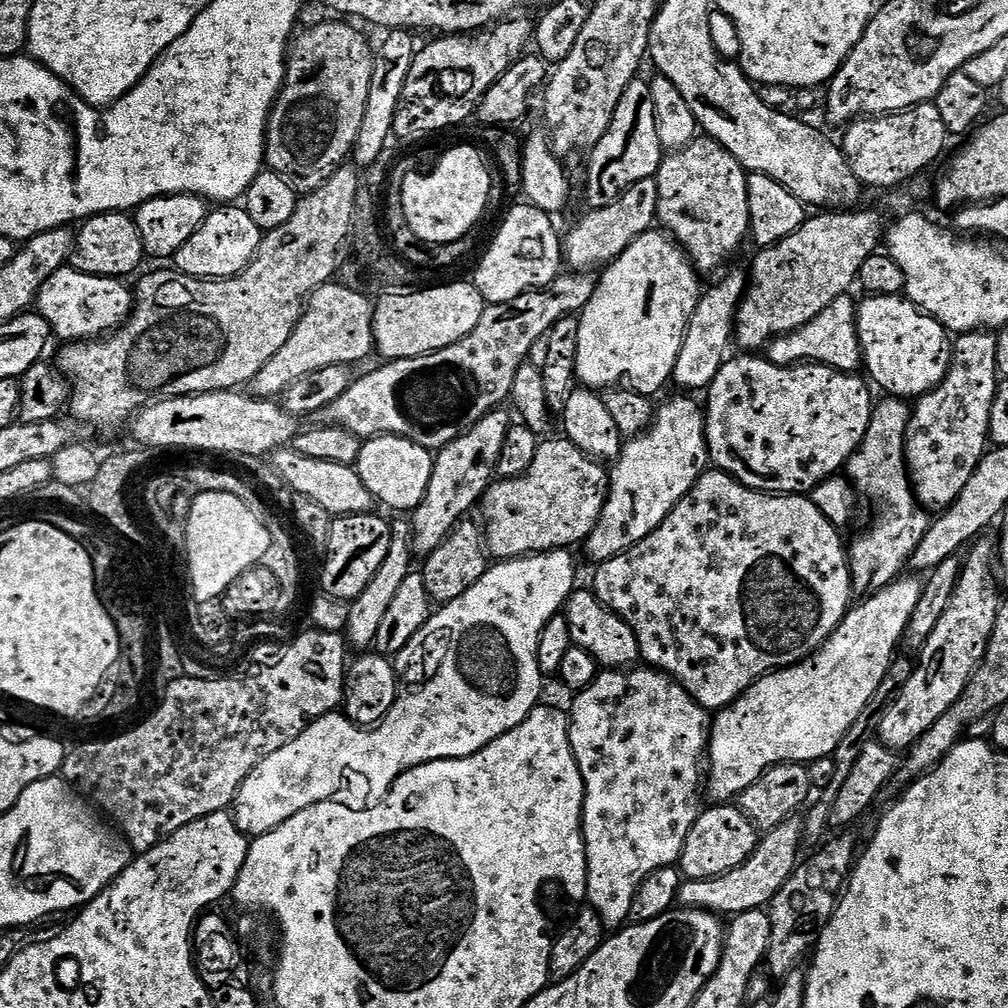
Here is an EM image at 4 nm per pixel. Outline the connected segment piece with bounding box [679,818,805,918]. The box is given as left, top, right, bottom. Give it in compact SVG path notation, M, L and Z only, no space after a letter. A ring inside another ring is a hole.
M793 818L774 826L760 837L760 844L750 854L750 858L742 866L730 870L724 876L709 880L684 880L680 886L679 903L686 908L702 908L706 912L719 914L724 918L741 916L755 908L764 910L786 886L790 874L800 863L802 853L800 846L804 841L804 821Z

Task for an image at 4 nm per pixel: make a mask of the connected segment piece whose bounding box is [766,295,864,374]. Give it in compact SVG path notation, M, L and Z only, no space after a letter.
M851 295L839 296L818 314L806 326L802 326L797 332L790 332L786 336L780 336L772 341L766 349L766 359L771 364L777 364L783 368L791 368L794 364L825 364L827 368L833 368L839 372L856 374L861 371L864 355L860 349L860 339L856 329L857 301Z

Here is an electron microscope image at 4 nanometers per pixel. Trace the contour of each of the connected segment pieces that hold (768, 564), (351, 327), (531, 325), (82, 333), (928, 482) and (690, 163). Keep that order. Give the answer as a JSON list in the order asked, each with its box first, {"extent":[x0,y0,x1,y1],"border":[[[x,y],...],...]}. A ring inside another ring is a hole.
[{"extent":[596,470,853,710],"border":[[[719,470],[705,471],[700,481],[670,510],[670,514],[642,542],[627,548],[620,556],[603,561],[596,572],[596,596],[614,614],[618,614],[634,630],[640,643],[640,659],[649,668],[665,672],[677,680],[688,693],[706,710],[727,708],[751,686],[755,680],[769,676],[792,664],[800,664],[806,657],[817,652],[834,634],[844,620],[848,609],[853,607],[852,575],[848,569],[846,544],[840,541],[841,533],[829,522],[826,514],[804,494],[769,494],[755,492],[742,486],[730,474]]]},{"extent":[250,282,374,398],"border":[[[329,282],[316,291],[296,324],[294,334],[290,334],[286,346],[258,370],[252,379],[250,388],[260,398],[280,398],[284,391],[298,378],[310,374],[314,370],[322,370],[322,366],[346,364],[356,366],[374,352],[374,334],[372,333],[372,310],[374,304],[363,292],[350,290],[345,284]]]},{"extent":[323,271,597,450],"border":[[[569,271],[557,276],[556,281],[547,288],[537,288],[535,292],[527,292],[510,302],[488,304],[482,318],[478,318],[478,326],[474,326],[474,330],[470,330],[466,338],[437,352],[405,360],[390,360],[381,363],[381,368],[376,368],[365,376],[357,375],[346,394],[324,408],[323,423],[345,428],[361,438],[401,436],[429,450],[444,448],[454,442],[454,438],[470,431],[487,412],[497,411],[503,405],[500,403],[503,400],[505,403],[511,397],[514,374],[518,374],[520,367],[528,363],[530,346],[545,339],[560,319],[583,312],[597,283],[595,275]]]},{"extent":[34,266,134,342],"border":[[[65,266],[57,270],[54,274],[50,274],[50,278],[46,278],[46,282],[38,290],[36,295],[36,302],[34,305],[35,311],[42,317],[42,319],[52,327],[52,336],[58,338],[61,336],[61,341],[64,342],[83,342],[86,340],[94,340],[103,337],[105,334],[111,334],[132,315],[132,309],[134,307],[134,292],[131,287],[127,288],[125,281],[120,278],[113,278],[110,276],[95,276],[94,274],[86,274],[85,272],[79,272],[77,268],[71,266]]]},{"extent":[904,330,999,514],"border":[[[988,330],[966,332],[955,337],[954,343],[952,344],[950,370],[946,374],[944,381],[942,381],[933,392],[928,392],[926,395],[919,397],[919,399],[915,401],[914,407],[912,408],[912,417],[908,423],[908,429],[906,430],[904,461],[908,463],[908,478],[912,481],[912,493],[916,496],[916,501],[919,502],[921,508],[927,510],[929,513],[939,514],[943,512],[945,508],[949,508],[958,498],[958,494],[962,494],[962,486],[966,486],[966,482],[970,482],[970,474],[974,474],[974,470],[978,470],[980,460],[990,444],[990,414],[992,413],[992,407],[994,406],[994,398],[996,397],[999,376],[998,346],[996,345],[995,335]]]},{"extent":[654,138,749,273],"border":[[[711,138],[692,140],[677,152],[665,155],[660,163],[654,177],[658,182],[657,221],[665,224],[663,227],[684,249],[697,273],[719,273],[740,243],[749,239],[748,177],[738,158]]]}]

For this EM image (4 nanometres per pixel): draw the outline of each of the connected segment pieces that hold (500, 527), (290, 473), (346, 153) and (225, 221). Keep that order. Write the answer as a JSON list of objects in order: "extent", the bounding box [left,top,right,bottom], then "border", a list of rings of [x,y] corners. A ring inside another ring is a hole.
[{"extent":[482,438,609,561],"border":[[[544,438],[540,440],[538,450],[534,454],[534,462],[530,462],[530,470],[526,474],[519,476],[514,480],[497,479],[488,485],[488,491],[484,493],[482,509],[484,508],[484,520],[482,519],[482,531],[484,534],[484,543],[486,551],[493,561],[517,560],[519,556],[534,556],[537,552],[555,552],[557,550],[568,550],[573,546],[571,544],[583,545],[587,541],[588,535],[598,526],[598,518],[604,509],[604,503],[608,501],[608,477],[609,469],[599,460],[593,460],[592,457],[582,454],[578,446],[574,446],[566,438],[552,440],[553,438]]]},{"extent":[270,448,374,517],"border":[[[291,448],[280,449],[270,460],[276,474],[284,481],[285,485],[291,489],[293,493],[299,496],[310,498],[312,501],[322,506],[324,510],[332,514],[333,517],[337,516],[353,516],[354,514],[364,515],[367,512],[373,511],[374,501],[370,490],[366,490],[366,482],[362,482],[362,478],[356,473],[355,467],[340,463],[322,462],[321,459],[310,459],[304,455],[300,455],[293,451]]]},{"extent":[264,22,374,194],"border":[[[340,22],[344,24],[312,24],[309,28],[301,27],[299,31],[293,35],[290,41],[291,51],[288,53],[288,59],[286,61],[286,67],[284,70],[284,86],[280,89],[280,93],[278,94],[278,98],[276,99],[276,104],[272,108],[272,113],[270,114],[270,118],[268,119],[268,130],[264,133],[264,159],[266,161],[267,167],[271,169],[273,172],[277,172],[277,174],[285,181],[291,188],[295,190],[298,194],[307,194],[313,192],[314,190],[318,190],[318,186],[322,186],[322,182],[326,182],[326,178],[330,178],[335,172],[337,172],[340,168],[345,167],[346,161],[351,157],[352,147],[354,146],[354,142],[358,138],[358,130],[362,127],[362,114],[366,114],[366,98],[370,95],[370,78],[372,77],[372,61],[374,59],[374,48],[373,45],[368,45],[368,40],[363,36],[362,33],[359,32],[356,28],[351,28],[351,23],[348,22]]]},{"extent":[174,206,262,280],"border":[[[228,206],[225,212],[209,211],[208,217],[194,230],[194,235],[186,241],[186,246],[178,250],[174,257],[174,268],[183,274],[183,276],[197,276],[200,280],[227,280],[230,276],[238,276],[256,256],[256,251],[260,249],[262,239],[262,230],[250,218],[250,214],[243,207]]]}]

